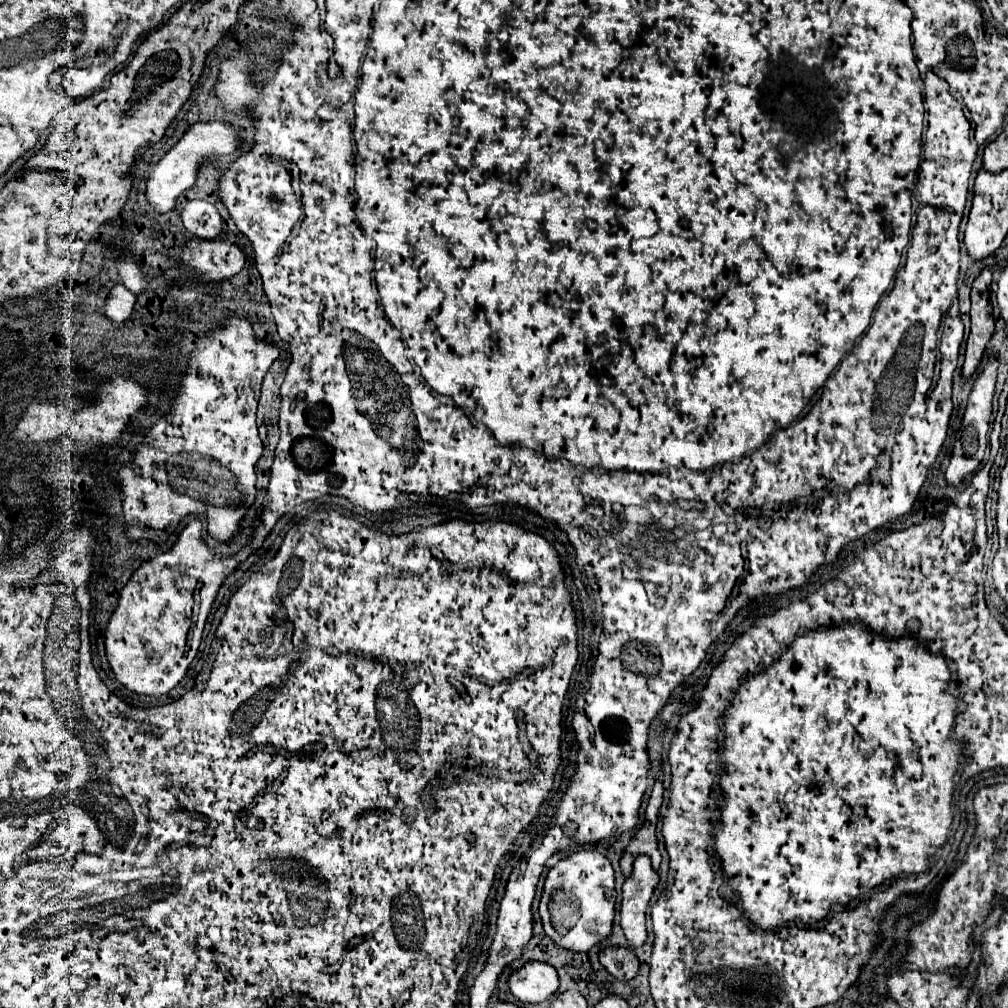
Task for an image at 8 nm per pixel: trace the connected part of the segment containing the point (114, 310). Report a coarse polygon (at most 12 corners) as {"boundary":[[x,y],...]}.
{"boundary":[[115,284],[103,306],[105,316],[123,322],[131,316],[135,294]]}

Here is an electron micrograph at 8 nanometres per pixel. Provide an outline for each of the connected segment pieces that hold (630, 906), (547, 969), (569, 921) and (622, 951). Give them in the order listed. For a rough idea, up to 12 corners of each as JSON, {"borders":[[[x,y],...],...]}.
{"borders":[[[635,858],[623,884],[621,928],[631,948],[647,940],[645,912],[659,874]],[[529,962],[509,978],[519,1002],[547,1002],[559,990],[557,970]],[[579,850],[545,880],[545,934],[573,954],[611,936],[615,872]],[[607,948],[599,960],[611,976],[633,980],[641,966],[629,948]]]}

